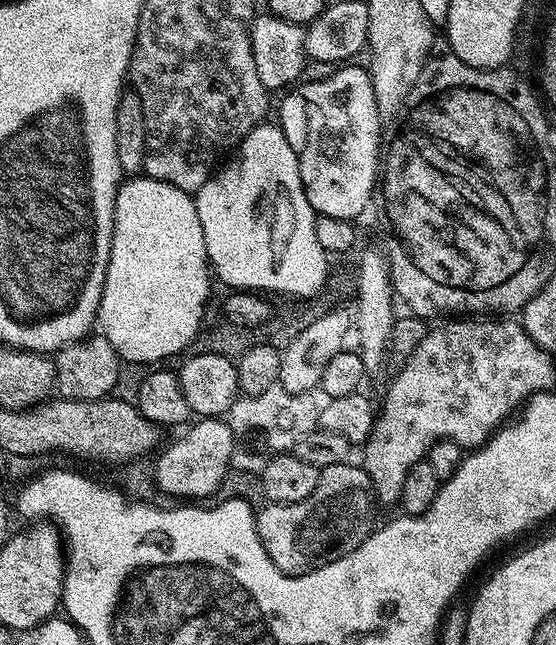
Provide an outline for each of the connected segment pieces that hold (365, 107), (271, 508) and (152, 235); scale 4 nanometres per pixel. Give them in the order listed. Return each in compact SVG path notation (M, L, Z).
M340 66L329 71L332 73L325 80L312 80L309 84L293 87L280 104L278 123L289 142L298 146L300 180L304 183L304 193L313 212L330 220L355 221L373 199L372 187L378 184L376 159L379 161L382 156L382 119L375 105L369 69L348 67L352 66Z
M345 462L326 465L320 469L318 486L314 494L310 494L310 498L302 498L302 502L289 504L265 503L265 508L256 512L256 532L279 572L284 572L288 576L300 576L304 572L311 572L313 568L321 568L330 562L340 560L356 549L373 527L372 487L374 481L363 467L355 468L352 462Z
M147 174L125 179L116 190L112 249L98 313L102 334L121 361L152 366L191 345L205 319L208 276L210 280L195 199Z

